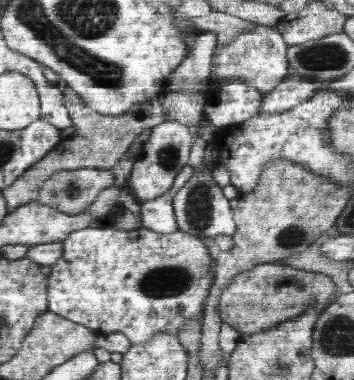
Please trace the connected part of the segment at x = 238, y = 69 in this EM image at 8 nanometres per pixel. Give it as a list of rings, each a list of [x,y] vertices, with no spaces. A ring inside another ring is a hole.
[[[256,26],[254,30],[242,32],[238,38],[234,38],[234,42],[215,48],[212,58],[212,74],[214,74],[212,84],[222,86],[226,84],[226,78],[238,78],[257,91],[268,94],[290,76],[288,68],[287,45],[280,31],[270,26]]]

